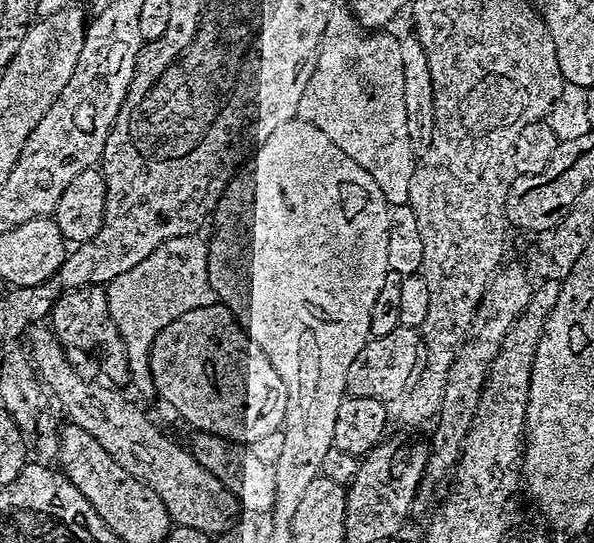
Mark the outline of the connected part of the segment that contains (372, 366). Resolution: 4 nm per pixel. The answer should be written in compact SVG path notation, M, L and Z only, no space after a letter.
M397 326L388 332L388 336L371 338L364 344L364 348L360 348L360 352L356 352L356 360L352 360L352 365L348 367L347 395L380 400L387 404L393 403L393 398L401 399L414 381L421 353L422 336L412 326Z

